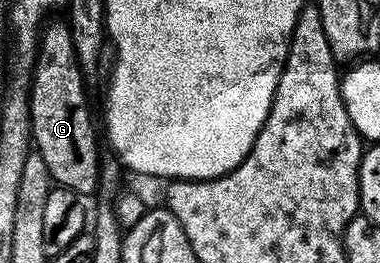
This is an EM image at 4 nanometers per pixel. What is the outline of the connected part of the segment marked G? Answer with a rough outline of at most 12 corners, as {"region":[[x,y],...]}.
{"region":[[68,19],[42,27],[31,144],[54,185],[99,188],[99,132]]}

